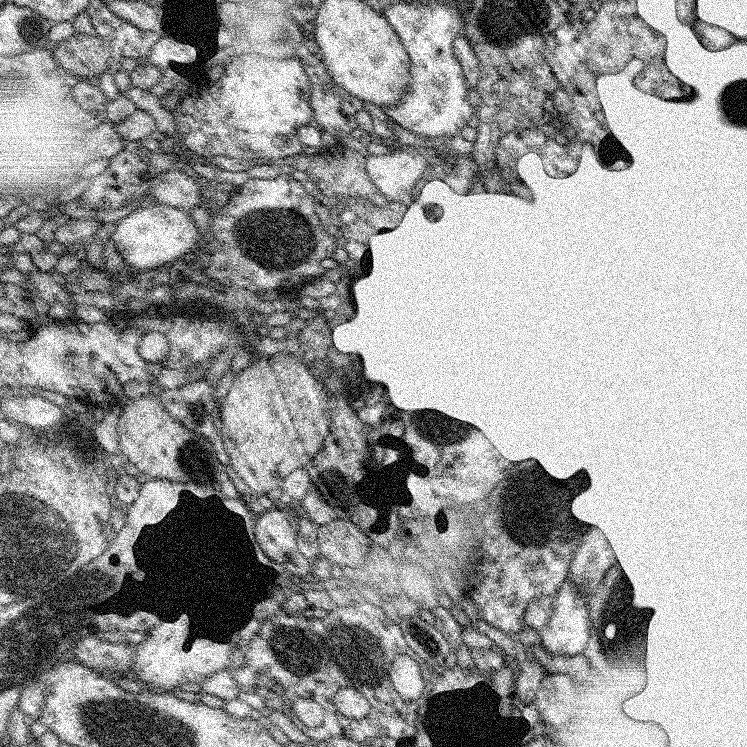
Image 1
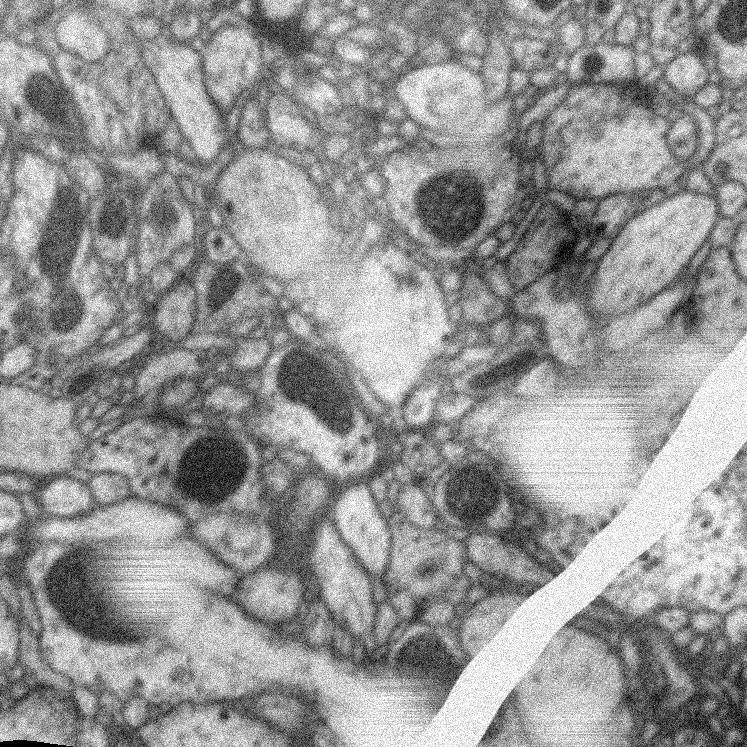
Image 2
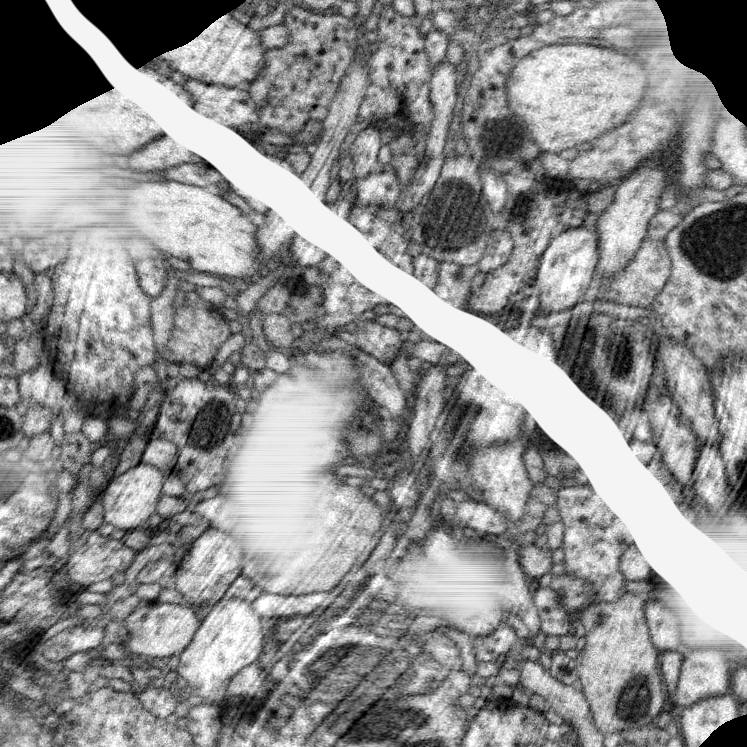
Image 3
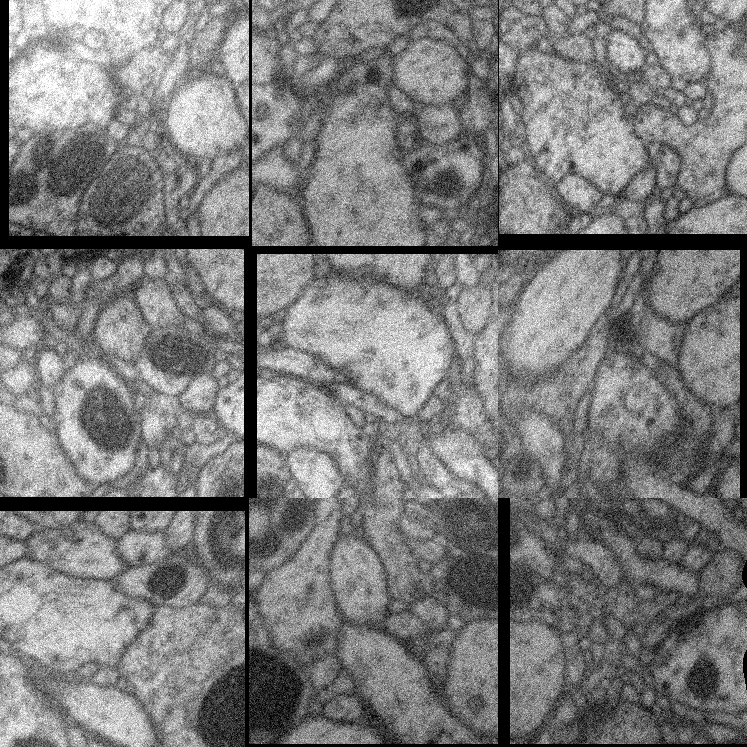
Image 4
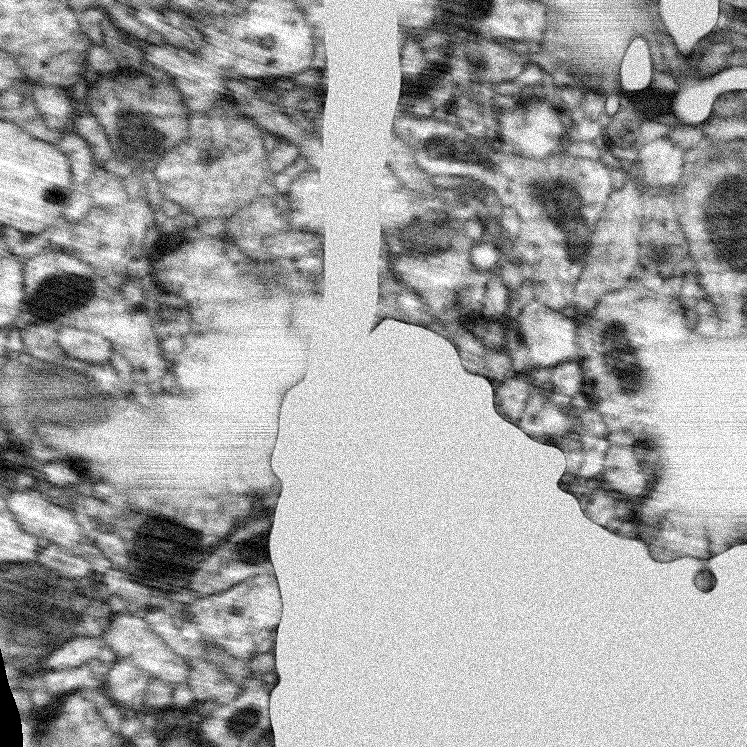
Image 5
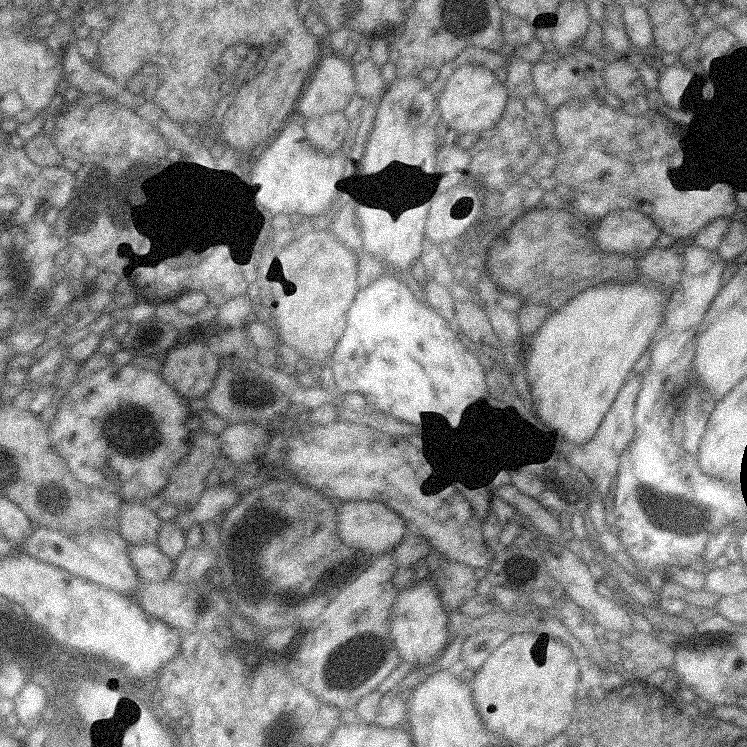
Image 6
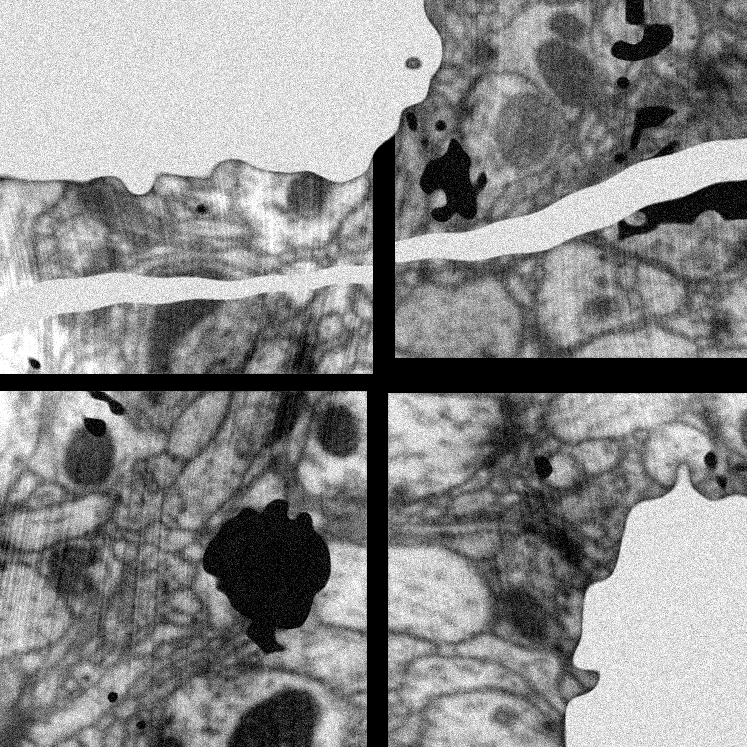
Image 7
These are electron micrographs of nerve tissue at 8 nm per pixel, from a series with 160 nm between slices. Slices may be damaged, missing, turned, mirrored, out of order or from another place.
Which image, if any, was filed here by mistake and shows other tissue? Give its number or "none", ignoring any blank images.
5

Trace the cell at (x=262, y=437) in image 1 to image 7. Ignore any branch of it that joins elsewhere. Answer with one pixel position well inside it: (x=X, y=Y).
(x=473, y=324)

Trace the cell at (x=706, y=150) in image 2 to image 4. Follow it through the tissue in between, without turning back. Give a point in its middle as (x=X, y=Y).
(x=641, y=185)

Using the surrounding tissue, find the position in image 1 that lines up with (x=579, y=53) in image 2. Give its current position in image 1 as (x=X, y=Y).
(x=147, y=122)

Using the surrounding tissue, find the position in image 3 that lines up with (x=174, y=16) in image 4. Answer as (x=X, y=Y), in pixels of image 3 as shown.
(x=159, y=712)

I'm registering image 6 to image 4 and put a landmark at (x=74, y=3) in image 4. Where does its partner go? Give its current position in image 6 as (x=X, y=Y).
(x=130, y=48)

